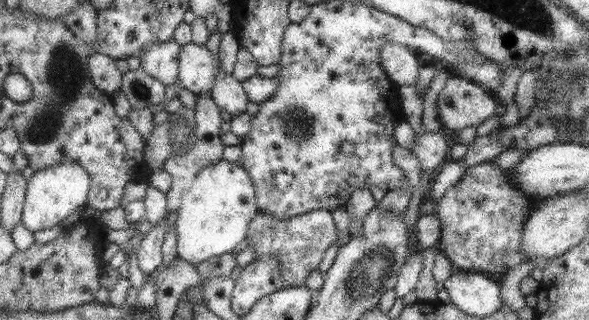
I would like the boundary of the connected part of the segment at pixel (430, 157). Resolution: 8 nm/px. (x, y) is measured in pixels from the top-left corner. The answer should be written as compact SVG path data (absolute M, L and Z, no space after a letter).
M422 130L417 134L415 146L410 151L419 158L422 164L422 172L434 171L450 159L451 144L439 133L429 133Z

